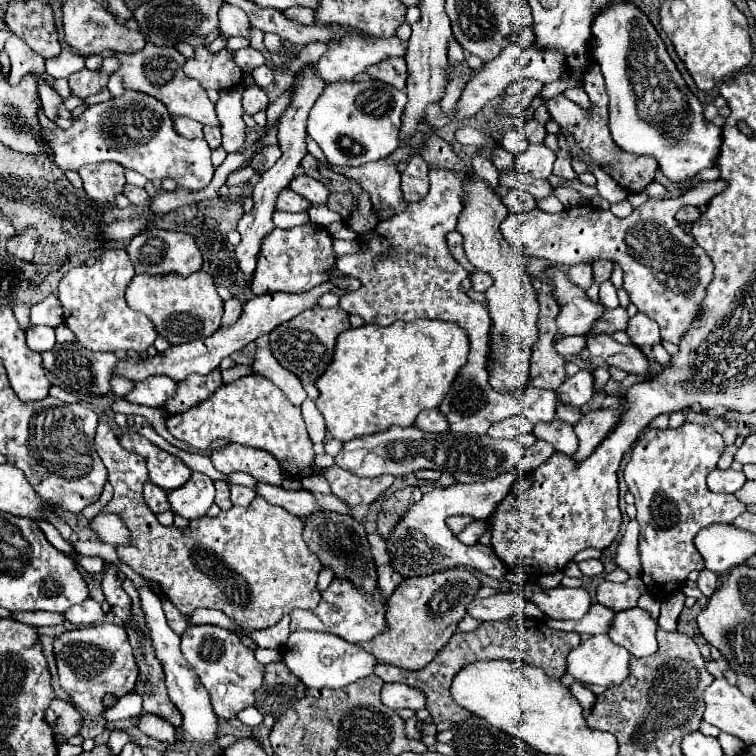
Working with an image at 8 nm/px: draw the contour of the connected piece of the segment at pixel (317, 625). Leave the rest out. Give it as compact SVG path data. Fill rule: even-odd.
M333 579L331 587L321 595L323 601L311 611L295 611L291 613L291 631L297 629L311 629L311 631L325 631L339 635L341 639L349 643L363 643L373 639L385 629L385 599L381 597L381 591L375 589L375 593L369 597L363 597L351 583Z

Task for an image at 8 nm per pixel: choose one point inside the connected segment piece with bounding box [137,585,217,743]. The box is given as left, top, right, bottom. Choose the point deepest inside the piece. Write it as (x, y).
(185, 691)

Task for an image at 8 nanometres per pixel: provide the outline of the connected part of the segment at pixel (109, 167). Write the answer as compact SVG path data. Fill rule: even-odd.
M93 163L83 165L79 169L79 175L83 179L83 189L89 197L105 203L113 203L115 195L123 193L125 175L123 167L119 163Z

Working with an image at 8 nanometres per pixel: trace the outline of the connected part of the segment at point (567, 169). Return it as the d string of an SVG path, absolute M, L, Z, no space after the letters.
M561 149L561 151L559 151L559 155L557 155L553 175L563 177L563 179L567 179L567 181L577 179L577 173L571 169L571 157L569 157L569 153L567 153L567 151L563 151L563 149Z

